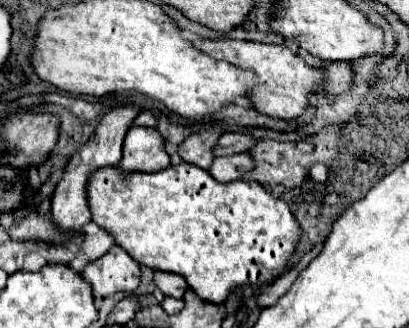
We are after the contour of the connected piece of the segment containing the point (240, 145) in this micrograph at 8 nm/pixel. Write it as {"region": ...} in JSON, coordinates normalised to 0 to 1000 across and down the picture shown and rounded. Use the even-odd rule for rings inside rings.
{"region":[[[550,405],[535,436],[526,442],[526,473],[570,473],[570,466],[604,466],[628,442],[628,424],[609,405]]]}

